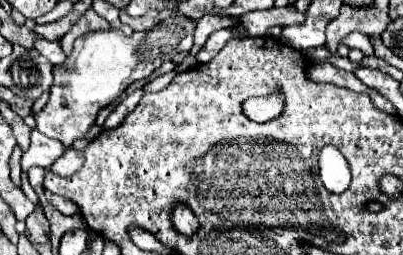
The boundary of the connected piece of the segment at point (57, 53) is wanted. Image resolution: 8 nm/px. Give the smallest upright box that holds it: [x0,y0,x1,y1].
[35,39,65,65]

